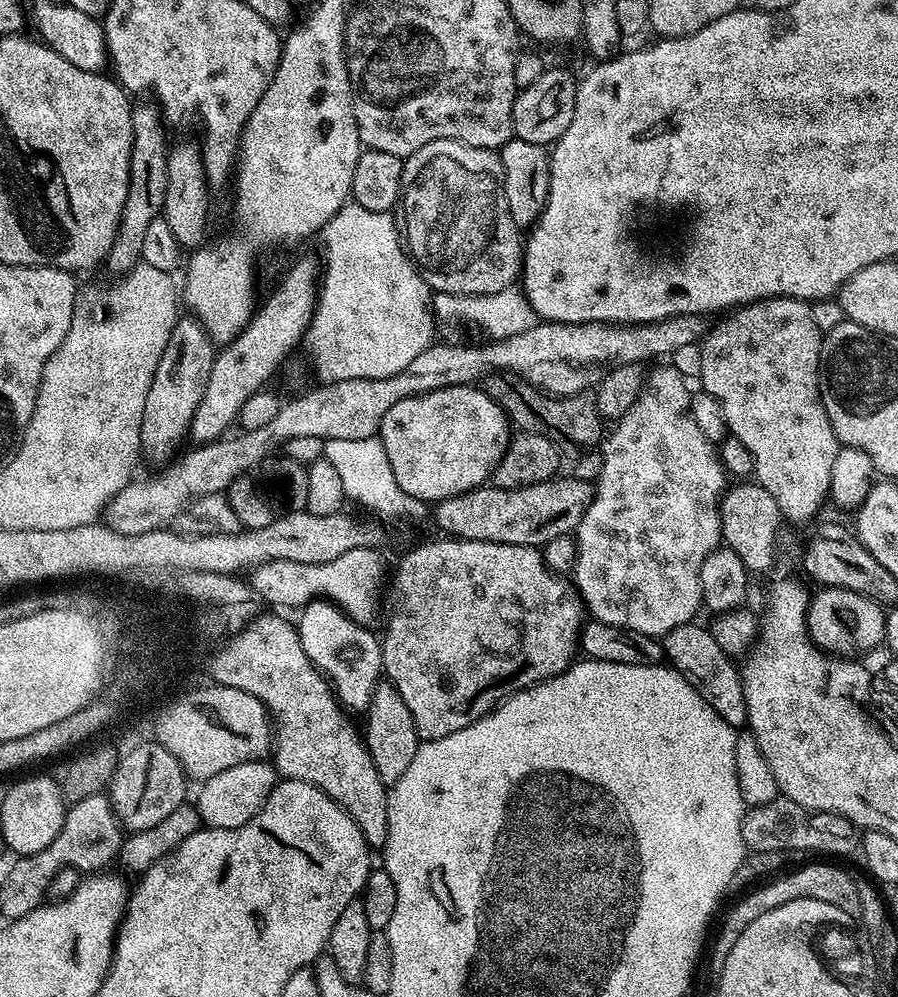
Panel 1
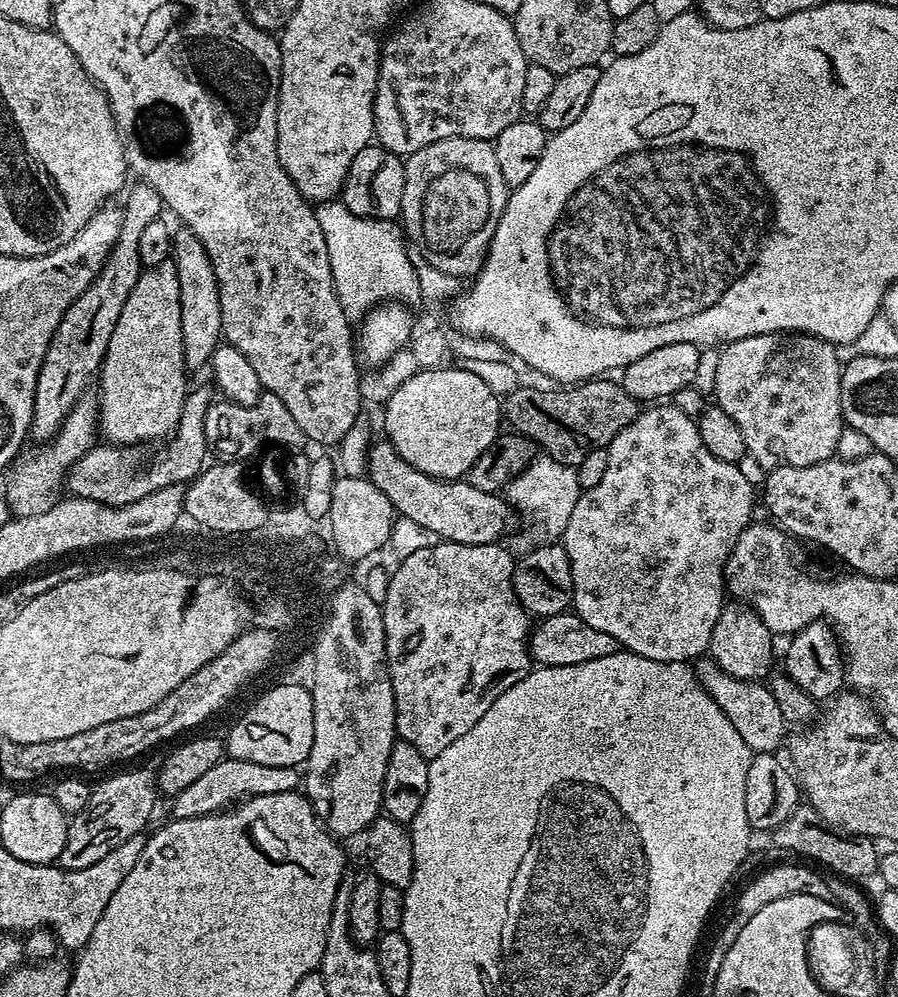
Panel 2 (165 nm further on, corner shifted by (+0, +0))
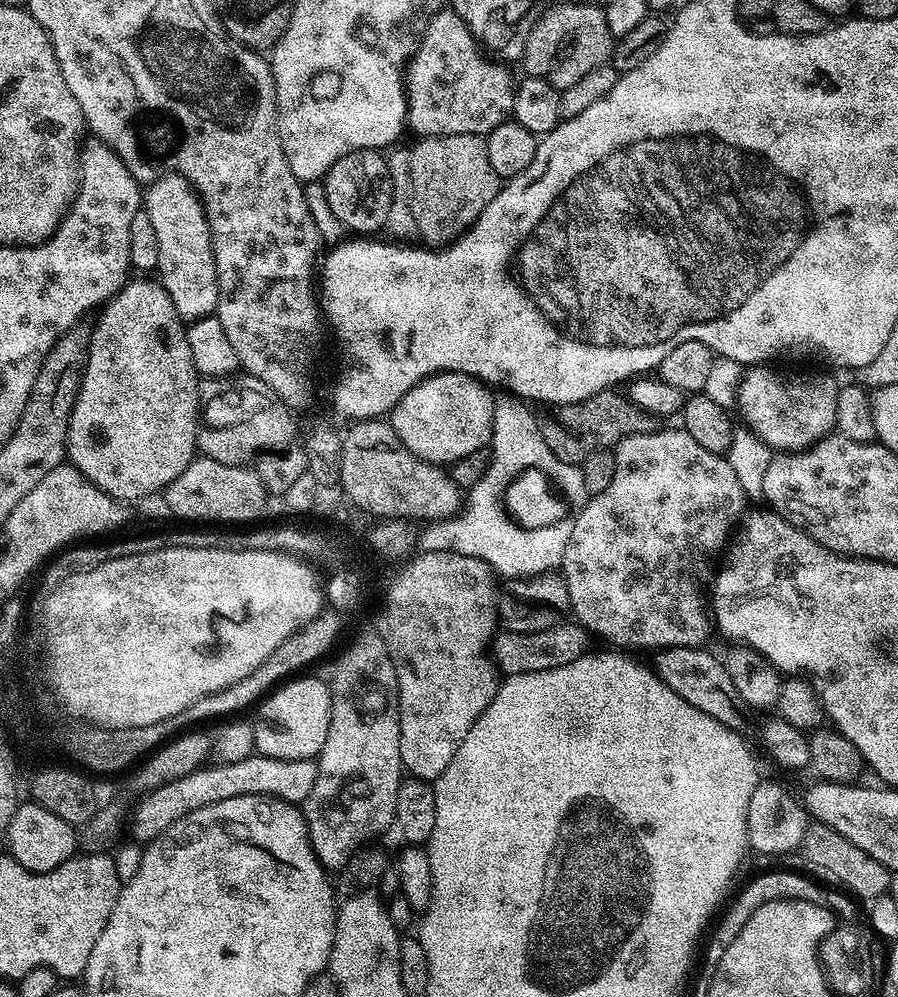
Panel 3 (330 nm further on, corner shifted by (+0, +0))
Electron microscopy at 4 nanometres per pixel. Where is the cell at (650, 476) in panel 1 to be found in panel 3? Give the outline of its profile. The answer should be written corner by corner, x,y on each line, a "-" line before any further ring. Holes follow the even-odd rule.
679,427
667,428
650,434
627,436
621,444
616,445
614,449
616,469
614,479
610,482
610,490
591,497
575,513
572,533
568,535
568,544
564,547
562,575
570,594
571,615
576,615
573,617
583,624
589,633
596,635
597,632
602,639
617,644
620,647
617,649
620,650
628,650
624,648
652,648
651,650
699,648
705,643
708,628
710,632
710,608
706,603
706,585
714,572
712,563
715,562
719,552
721,555
725,551
730,540
730,533
737,527
740,517
746,511
746,505
744,505
746,497
742,490
742,482
738,482
738,474
734,474
734,466
730,466
730,462
721,453
711,452
698,446
698,442
694,442
694,438
690,438
690,434
686,434

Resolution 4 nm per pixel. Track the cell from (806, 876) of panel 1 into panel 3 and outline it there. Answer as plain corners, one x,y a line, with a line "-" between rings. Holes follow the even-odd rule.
764,872
761,876
756,876
740,893
736,896
736,901
723,909
724,917
720,921
715,921
714,927
711,929
712,941
708,944
708,949
704,952
704,968
705,973
711,974
715,972
718,962
722,962
722,954
726,954
726,946
730,946
730,942
734,942
734,938
738,938
738,934
742,934
742,926
746,926
746,922
750,922
750,918
754,914
754,910
758,910
762,906
766,906
775,900
801,900
802,902
814,902
814,906
822,906
827,912
831,912
837,921
843,922
847,916
852,916
852,912
848,912
848,904
853,901
853,897
848,895
844,900
840,897
844,894
840,891
837,896
832,896
835,887
822,886
815,884
812,880
807,880
804,876
799,876
796,872

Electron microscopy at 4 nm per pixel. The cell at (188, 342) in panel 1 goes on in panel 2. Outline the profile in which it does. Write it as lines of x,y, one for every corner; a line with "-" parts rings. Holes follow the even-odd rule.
177,227
172,235
172,252
178,272
180,301
182,302
182,346
185,369
200,368
211,361
216,345
221,343
222,306
214,266
198,238
188,228

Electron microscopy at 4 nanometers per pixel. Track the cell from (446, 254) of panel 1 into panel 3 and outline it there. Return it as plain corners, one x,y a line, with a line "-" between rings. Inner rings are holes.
450,134
449,136
426,136
417,139
416,145
411,145
410,178
414,181
414,222
418,222
419,239
428,246
447,246
461,236
475,220
494,202
500,193
502,181
490,166
490,157
486,154
486,139
474,134

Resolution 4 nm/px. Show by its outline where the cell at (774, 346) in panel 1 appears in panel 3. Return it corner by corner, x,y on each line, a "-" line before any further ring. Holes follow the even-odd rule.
752,366
740,381
738,408
744,412
751,431
769,448
798,452
811,448
836,428
838,384
828,376
783,376
772,366

